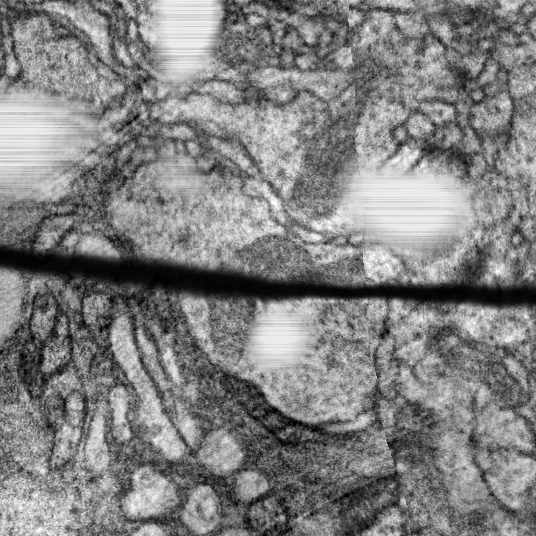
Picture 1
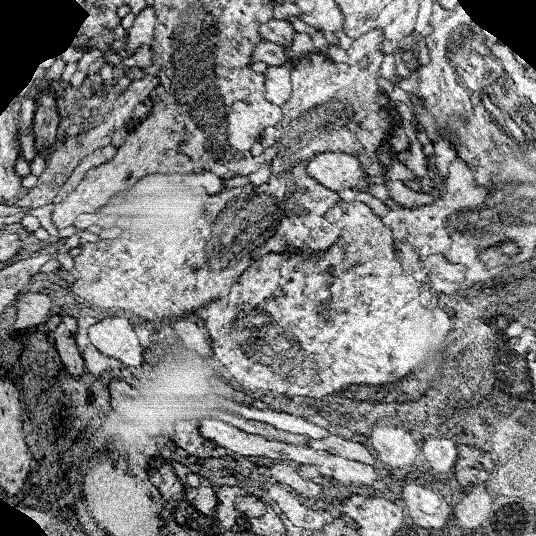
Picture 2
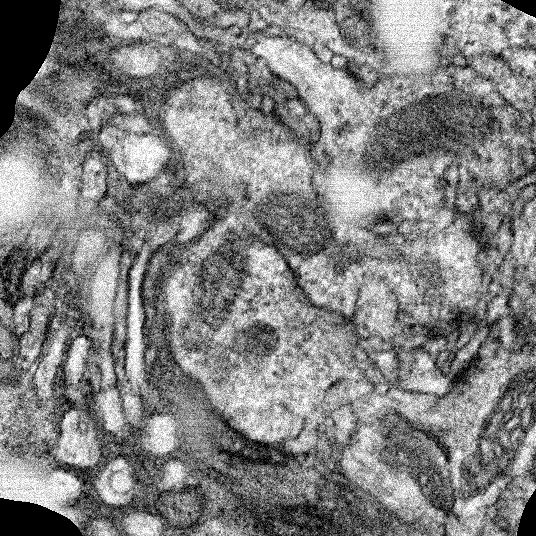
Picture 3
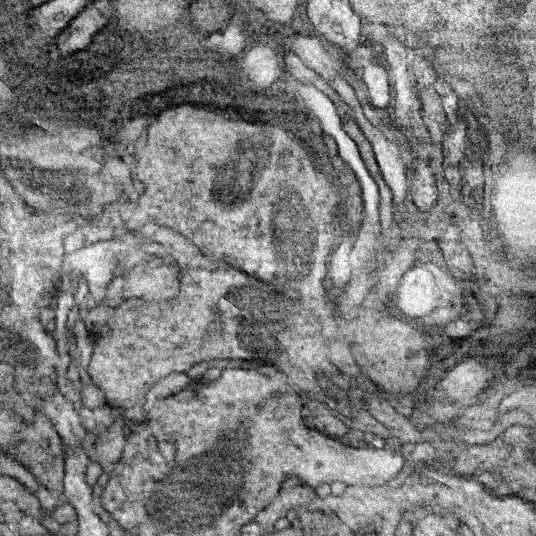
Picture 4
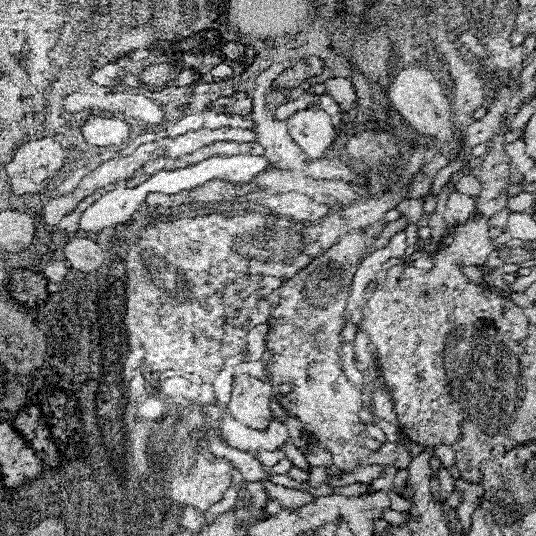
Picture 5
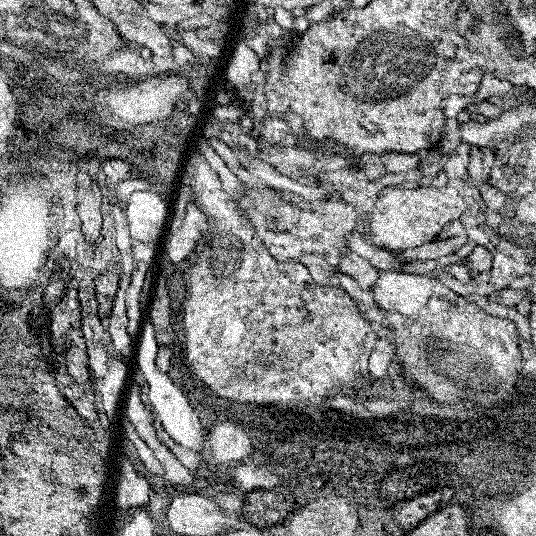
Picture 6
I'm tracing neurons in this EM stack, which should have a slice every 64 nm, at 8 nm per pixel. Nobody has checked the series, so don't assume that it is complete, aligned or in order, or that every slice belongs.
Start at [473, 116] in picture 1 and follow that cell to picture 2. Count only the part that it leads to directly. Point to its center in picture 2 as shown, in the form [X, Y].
[318, 9]

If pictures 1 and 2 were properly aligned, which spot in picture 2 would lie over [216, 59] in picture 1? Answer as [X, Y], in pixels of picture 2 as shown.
[70, 146]

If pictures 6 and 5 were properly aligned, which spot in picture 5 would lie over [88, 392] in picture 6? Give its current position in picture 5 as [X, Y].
[136, 80]

